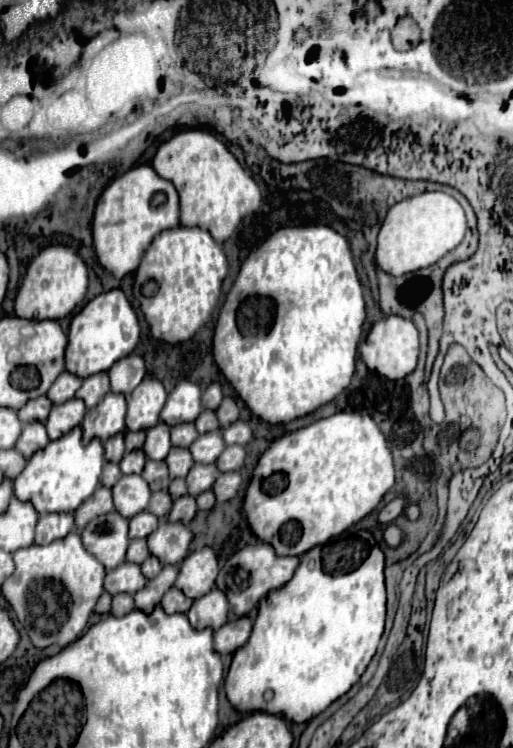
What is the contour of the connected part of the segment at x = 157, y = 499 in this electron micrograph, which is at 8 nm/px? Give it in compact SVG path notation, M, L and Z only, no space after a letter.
M154 492L152 498L150 498L150 504L148 504L148 512L156 514L158 518L166 518L168 512L172 508L172 498L168 492Z

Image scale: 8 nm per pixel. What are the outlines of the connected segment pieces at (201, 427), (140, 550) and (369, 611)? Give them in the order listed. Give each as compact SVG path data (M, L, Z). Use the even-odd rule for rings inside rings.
M202 410L194 424L196 424L196 428L198 428L200 434L204 434L204 432L212 432L212 430L218 430L218 428L220 428L214 410Z
M142 538L142 540L132 540L132 542L130 542L130 546L128 546L128 556L126 556L128 562L142 564L148 556L150 556L150 552L148 552L148 544L146 544L144 538Z
M342 534L308 550L300 556L294 576L260 600L252 634L248 642L236 650L224 680L230 704L238 712L268 712L298 724L312 720L360 680L376 654L384 632L384 616L384 554L372 536ZM266 692L272 692L270 700L264 700Z

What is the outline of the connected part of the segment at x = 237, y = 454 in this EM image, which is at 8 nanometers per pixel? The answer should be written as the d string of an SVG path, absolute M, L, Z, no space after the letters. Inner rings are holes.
M226 446L224 452L220 454L220 458L216 460L216 466L220 468L220 472L234 472L234 470L240 470L242 464L244 464L244 456L246 456L246 450L244 446Z

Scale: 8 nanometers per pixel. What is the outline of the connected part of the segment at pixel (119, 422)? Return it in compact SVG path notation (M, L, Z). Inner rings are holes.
M108 392L108 396L104 396L100 400L100 404L96 404L96 408L86 412L84 422L82 422L82 430L88 438L96 436L104 442L104 440L126 430L124 416L126 416L124 396Z

